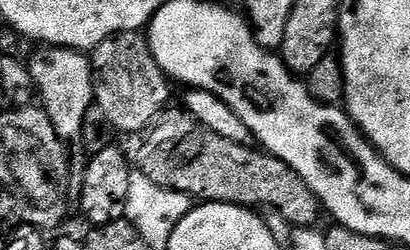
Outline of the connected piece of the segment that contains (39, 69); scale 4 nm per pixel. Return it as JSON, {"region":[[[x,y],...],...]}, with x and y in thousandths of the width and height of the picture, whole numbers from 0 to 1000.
{"region":[[[120,184],[85,188],[85,208],[68,236],[68,268],[90,396],[98,424],[117,456],[137,536],[161,584],[161,616],[171,644],[171,696],[161,740],[173,820],[190,824],[200,808],[205,760],[205,696],[210,692],[212,616],[205,600],[200,540],[205,536],[205,456],[215,424],[229,408],[229,284],[220,260],[220,224],[193,208],[185,192],[124,192]]]}

